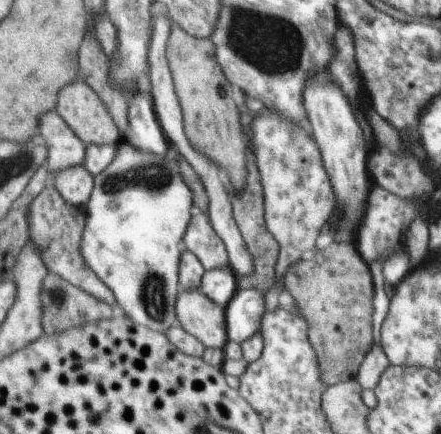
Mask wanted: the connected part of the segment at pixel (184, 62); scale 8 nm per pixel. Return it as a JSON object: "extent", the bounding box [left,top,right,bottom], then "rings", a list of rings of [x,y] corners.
{"extent":[168,19,249,193],"rings":[[[175,19],[170,21],[172,35],[168,44],[168,57],[177,84],[185,135],[196,150],[205,153],[225,170],[229,192],[238,193],[246,181],[249,148],[239,110],[233,99],[231,82],[220,65],[211,38],[195,38],[184,31]]]}

